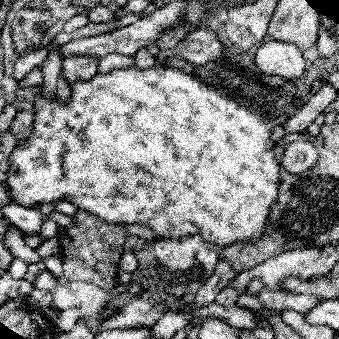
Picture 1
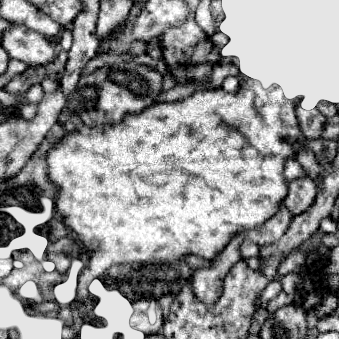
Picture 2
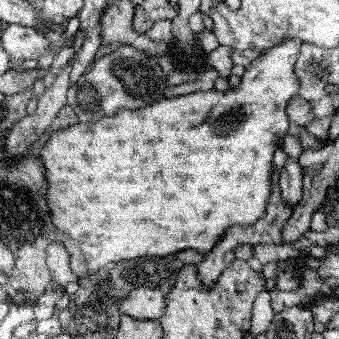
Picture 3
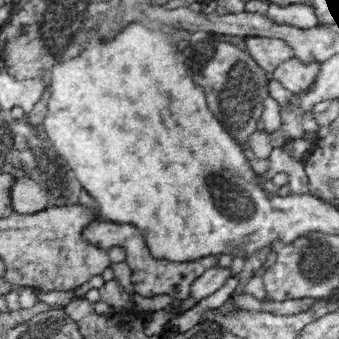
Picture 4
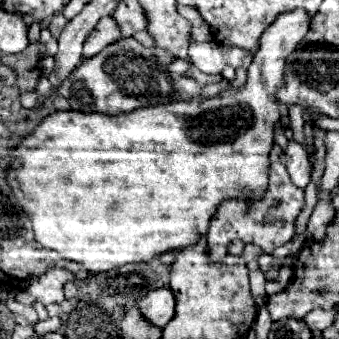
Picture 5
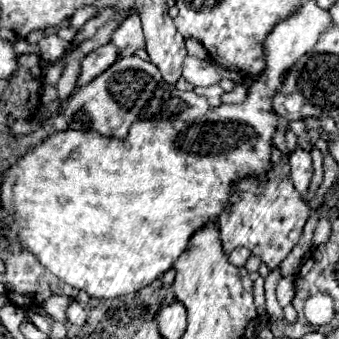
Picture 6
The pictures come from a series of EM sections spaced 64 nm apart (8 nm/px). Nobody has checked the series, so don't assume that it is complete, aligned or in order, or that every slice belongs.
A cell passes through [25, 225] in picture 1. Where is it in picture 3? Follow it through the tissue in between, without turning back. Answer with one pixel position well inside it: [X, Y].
[241, 58]

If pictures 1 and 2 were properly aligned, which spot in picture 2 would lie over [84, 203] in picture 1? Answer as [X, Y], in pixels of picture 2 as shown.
[223, 95]

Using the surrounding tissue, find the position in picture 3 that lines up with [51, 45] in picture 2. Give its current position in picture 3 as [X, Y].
[57, 46]

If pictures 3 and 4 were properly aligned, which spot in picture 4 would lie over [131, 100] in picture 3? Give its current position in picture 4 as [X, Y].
[215, 102]

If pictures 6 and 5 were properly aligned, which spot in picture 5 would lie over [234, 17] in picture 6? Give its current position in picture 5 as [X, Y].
[240, 1]

